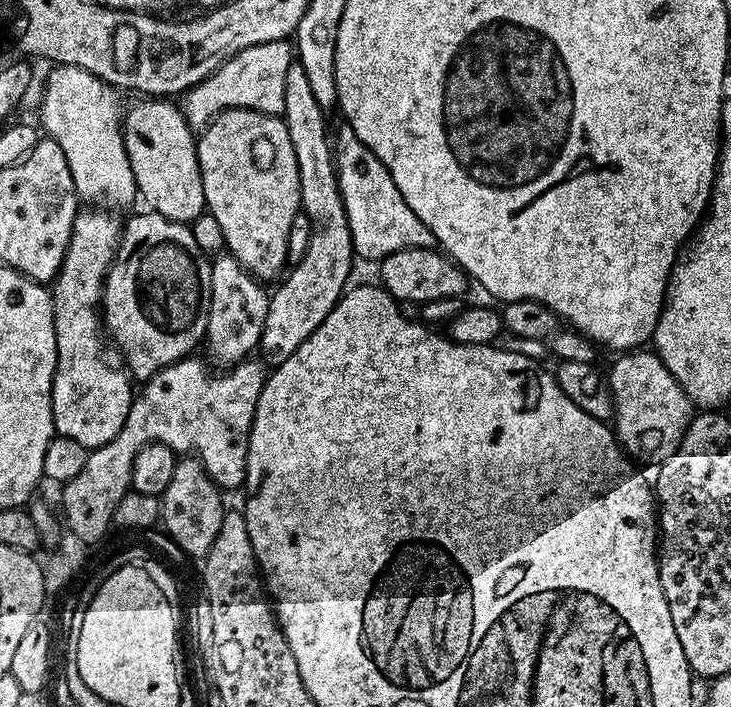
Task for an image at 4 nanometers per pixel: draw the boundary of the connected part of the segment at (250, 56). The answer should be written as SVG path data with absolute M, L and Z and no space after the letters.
M288 40L262 42L262 46L250 46L234 58L230 58L212 76L196 84L187 93L188 101L182 104L189 125L207 125L226 108L249 108L280 116L283 110L283 91L287 67L294 61L294 48Z

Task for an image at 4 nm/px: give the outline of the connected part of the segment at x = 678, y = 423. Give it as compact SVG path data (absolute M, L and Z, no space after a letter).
M632 350L619 356L622 357L606 372L617 443L635 461L663 463L681 444L685 430L696 415L695 404L653 351Z

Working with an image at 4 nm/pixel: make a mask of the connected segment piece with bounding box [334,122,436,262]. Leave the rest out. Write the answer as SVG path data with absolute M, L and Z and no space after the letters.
M347 122L341 123L341 128L334 132L334 163L353 250L359 259L379 262L398 250L430 248L436 244L426 222L406 206L406 198L402 198L402 190L394 186L390 170L378 162Z

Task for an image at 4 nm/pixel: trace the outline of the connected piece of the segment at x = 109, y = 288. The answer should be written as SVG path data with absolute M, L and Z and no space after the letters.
M143 210L122 224L120 245L116 259L108 267L102 293L102 324L107 335L120 347L123 367L136 382L148 380L175 360L185 359L196 343L205 339L204 327L208 321L210 278L212 266L209 257L194 242L191 227L151 210Z

